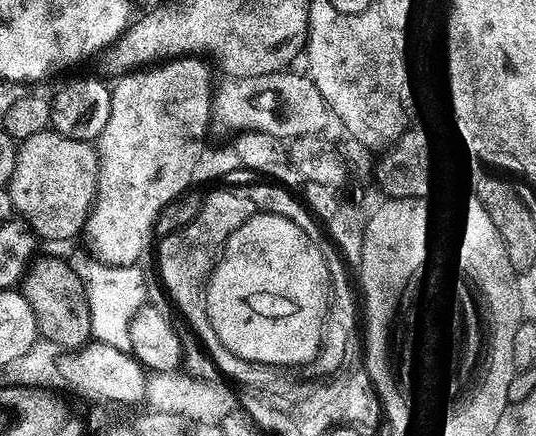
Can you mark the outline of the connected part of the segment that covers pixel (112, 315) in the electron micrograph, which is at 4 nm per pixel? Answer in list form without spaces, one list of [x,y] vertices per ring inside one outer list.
[[[90,255],[70,258],[69,264],[78,277],[82,296],[87,296],[87,315],[85,314],[85,321],[89,326],[90,336],[101,343],[109,343],[109,347],[130,350],[129,323],[133,319],[133,315],[137,315],[137,311],[141,306],[148,304],[149,301],[147,285],[143,282],[143,273],[139,270],[140,266],[138,264],[106,265],[105,262],[98,261]]]

